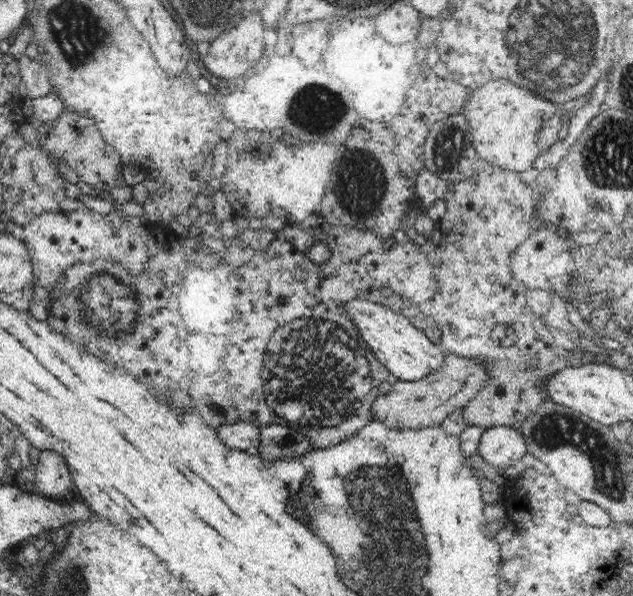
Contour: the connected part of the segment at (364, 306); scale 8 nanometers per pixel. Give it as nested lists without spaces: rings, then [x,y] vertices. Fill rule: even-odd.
[[[351,298],[343,304],[345,315],[353,321],[363,341],[369,345],[374,356],[394,374],[397,380],[413,382],[437,371],[444,361],[444,354],[439,346],[414,325],[414,321],[401,311],[377,302]]]

